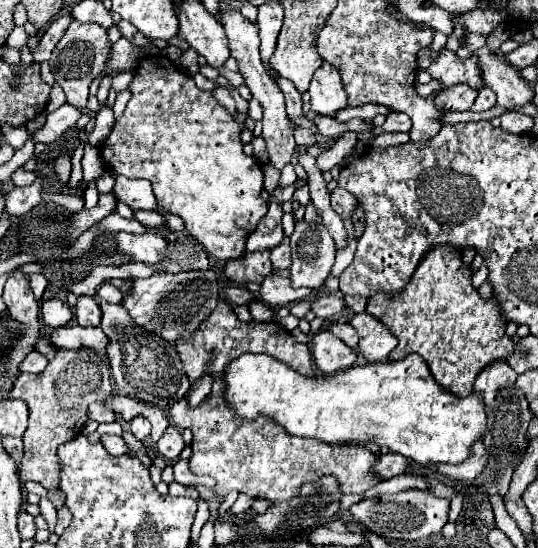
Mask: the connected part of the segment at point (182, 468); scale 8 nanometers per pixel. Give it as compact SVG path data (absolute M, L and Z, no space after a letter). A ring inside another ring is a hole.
M177 460L173 464L173 470L175 470L175 480L181 482L181 484L187 484L187 486L199 486L199 484L205 484L205 486L213 486L211 478L209 476L195 476L191 474L189 466L187 466L187 460Z

